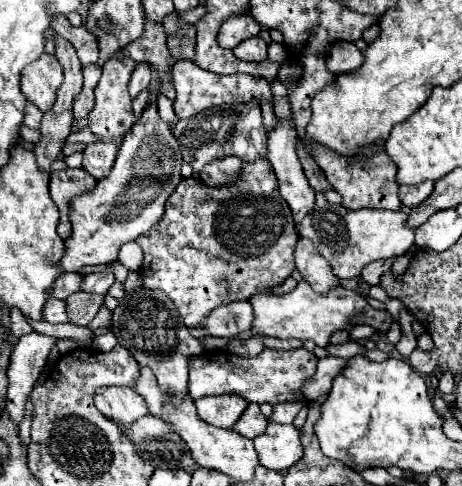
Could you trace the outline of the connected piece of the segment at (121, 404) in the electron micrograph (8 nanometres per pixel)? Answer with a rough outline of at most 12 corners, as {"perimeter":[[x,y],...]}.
{"perimeter":[[98,388],[94,406],[110,420],[132,424],[148,416],[130,388]]}

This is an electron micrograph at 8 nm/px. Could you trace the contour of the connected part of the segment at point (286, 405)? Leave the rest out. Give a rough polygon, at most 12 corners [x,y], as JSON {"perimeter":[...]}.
{"perimeter":[[294,402],[274,406],[268,422],[292,424],[296,418]]}

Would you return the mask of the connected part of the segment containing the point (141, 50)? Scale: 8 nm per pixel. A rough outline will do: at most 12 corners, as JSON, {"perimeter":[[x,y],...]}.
{"perimeter":[[144,22],[126,46],[136,62],[152,64],[160,78],[174,64],[162,24]]}

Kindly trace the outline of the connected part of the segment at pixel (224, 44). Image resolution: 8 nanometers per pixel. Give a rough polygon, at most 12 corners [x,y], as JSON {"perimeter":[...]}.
{"perimeter":[[236,14],[220,26],[220,48],[232,50],[242,40],[258,36],[252,16]]}

